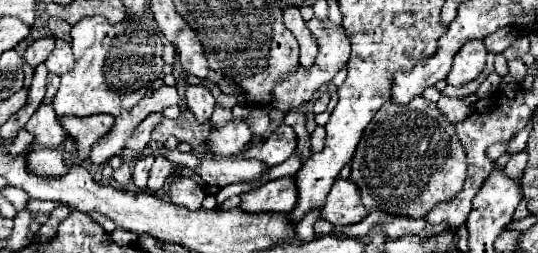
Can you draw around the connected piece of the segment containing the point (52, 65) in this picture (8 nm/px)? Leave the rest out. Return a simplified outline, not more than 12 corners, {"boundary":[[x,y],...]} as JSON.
{"boundary":[[56,39],[46,59],[50,73],[64,75],[74,67],[68,41]]}

